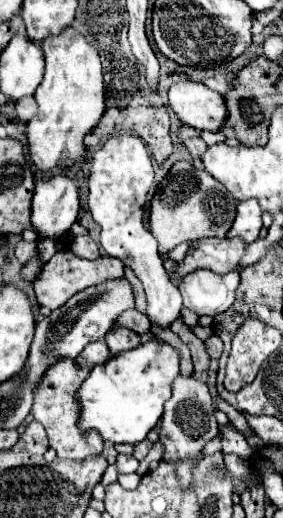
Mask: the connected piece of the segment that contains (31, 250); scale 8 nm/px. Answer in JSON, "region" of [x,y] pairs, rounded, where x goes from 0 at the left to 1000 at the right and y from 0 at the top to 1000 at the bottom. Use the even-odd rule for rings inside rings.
{"region":[[[71,463],[64,471],[57,471],[57,498],[71,502],[71,510],[99,510],[120,494],[127,494],[127,467],[85,467],[85,463]]]}

